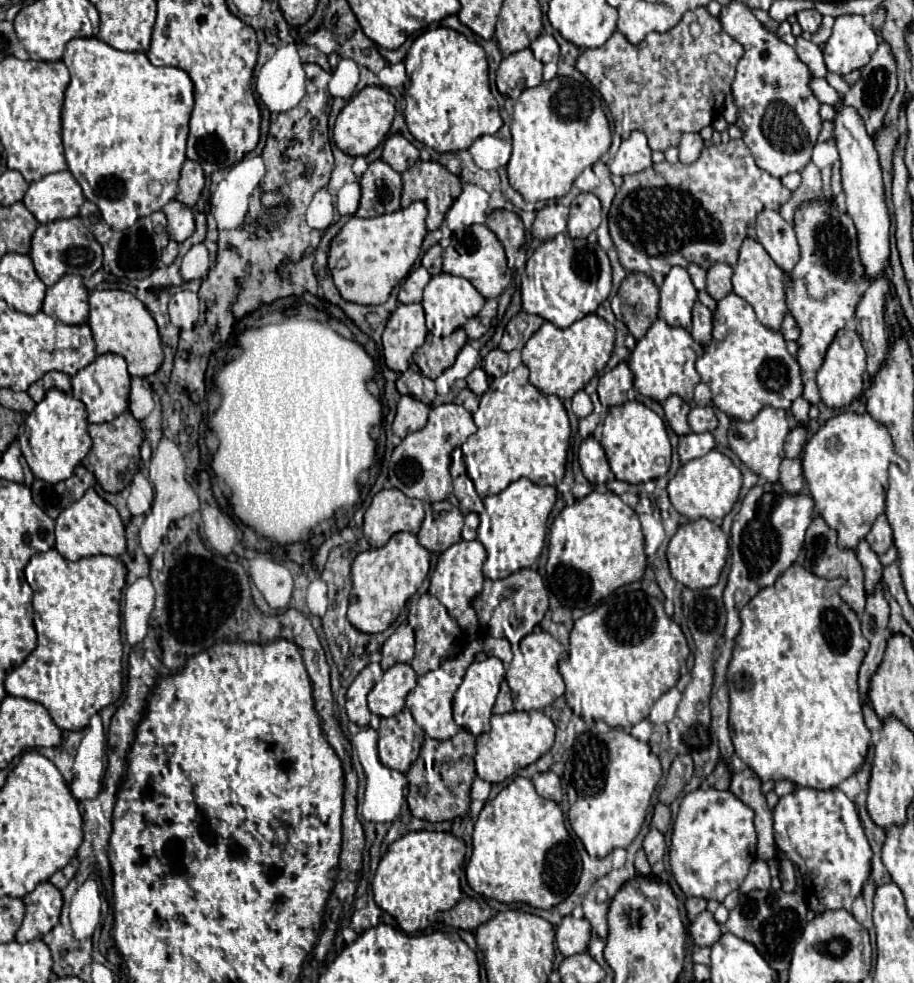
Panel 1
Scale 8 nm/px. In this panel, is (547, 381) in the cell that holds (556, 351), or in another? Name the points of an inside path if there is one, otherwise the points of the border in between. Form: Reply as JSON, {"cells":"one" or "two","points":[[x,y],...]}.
{"cells":"one","points":[[546,366]]}

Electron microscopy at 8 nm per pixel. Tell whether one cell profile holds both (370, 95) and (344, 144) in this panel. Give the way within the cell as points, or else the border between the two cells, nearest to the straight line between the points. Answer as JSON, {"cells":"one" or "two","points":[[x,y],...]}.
{"cells":"one","points":[[346,116],[343,140]]}

